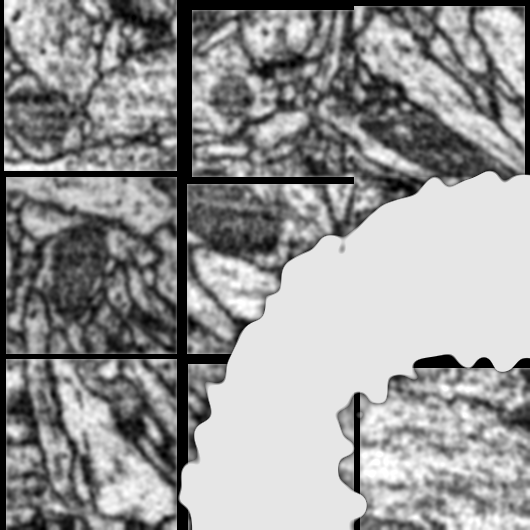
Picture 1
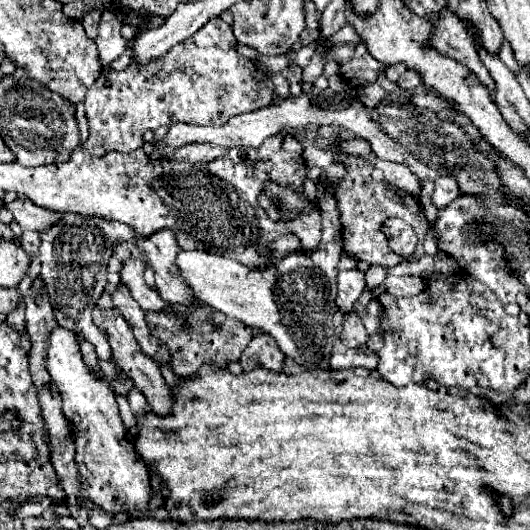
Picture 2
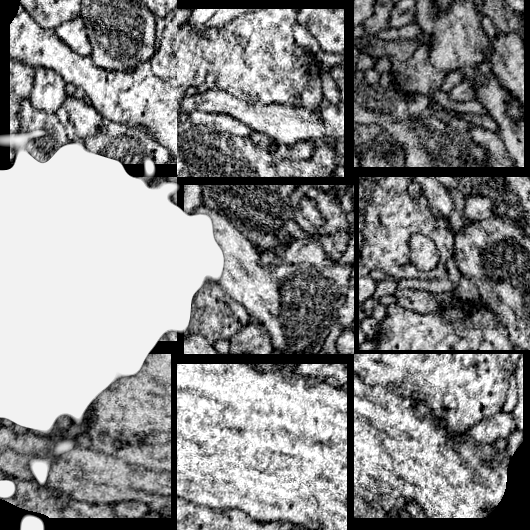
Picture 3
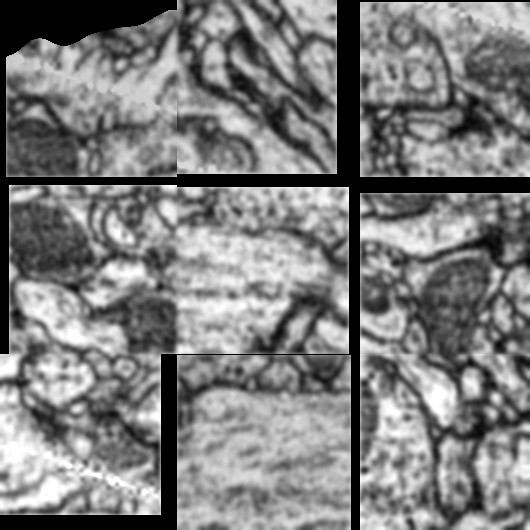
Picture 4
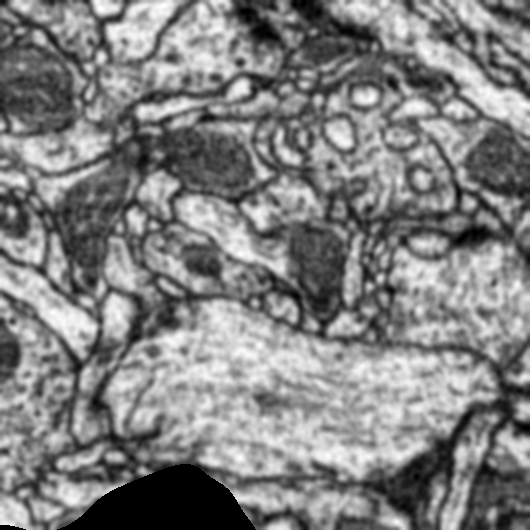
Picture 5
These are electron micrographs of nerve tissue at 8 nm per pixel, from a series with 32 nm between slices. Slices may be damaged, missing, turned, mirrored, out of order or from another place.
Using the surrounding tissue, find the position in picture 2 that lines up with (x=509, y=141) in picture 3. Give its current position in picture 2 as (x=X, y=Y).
(x=474, y=114)

